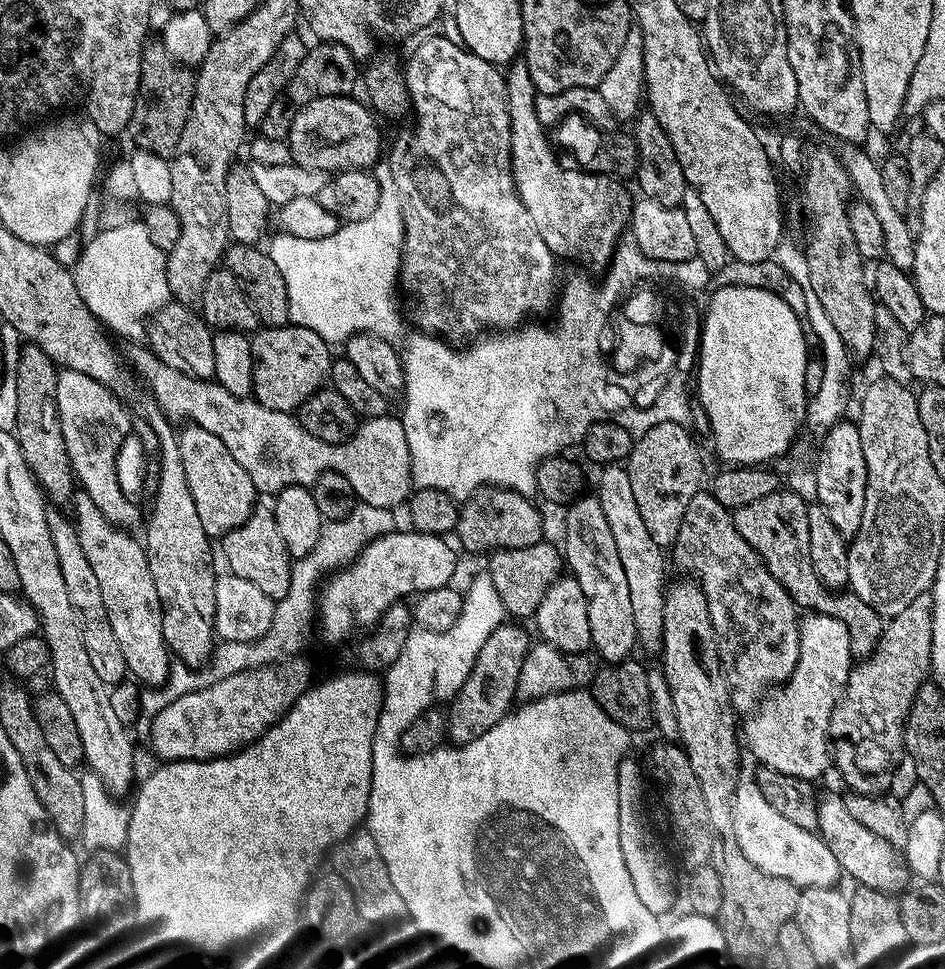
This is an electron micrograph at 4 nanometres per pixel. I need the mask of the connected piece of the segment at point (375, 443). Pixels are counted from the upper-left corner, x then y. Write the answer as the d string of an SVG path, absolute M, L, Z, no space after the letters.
M395 415L379 416L368 420L368 428L364 429L364 440L353 436L356 441L356 464L348 468L352 472L352 480L356 480L357 501L378 506L379 508L399 509L407 501L414 488L412 478L412 459L410 458L410 446L406 438L403 419L394 418Z

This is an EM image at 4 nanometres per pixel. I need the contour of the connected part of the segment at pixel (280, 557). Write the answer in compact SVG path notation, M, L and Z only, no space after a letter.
M257 506L242 526L230 530L222 538L224 556L232 560L231 567L238 570L238 575L254 582L262 594L277 601L286 598L286 590L290 590L290 574L292 566L289 560L288 547L282 542L282 534L278 534L278 522L274 518L271 507Z

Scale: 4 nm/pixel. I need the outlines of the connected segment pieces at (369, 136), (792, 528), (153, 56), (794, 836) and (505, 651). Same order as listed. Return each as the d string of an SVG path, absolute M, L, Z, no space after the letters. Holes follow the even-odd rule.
M352 96L318 98L296 117L290 136L292 163L327 174L344 172L348 168L371 169L371 164L381 159L380 128L376 123L378 120L371 107L364 102L359 104Z
M781 490L735 509L732 521L738 534L742 534L742 538L746 538L746 542L750 542L750 546L754 546L757 554L764 559L764 565L770 574L774 574L778 588L789 605L809 608L818 614L826 614L826 618L842 622L853 649L865 648L873 639L878 617L846 582L824 580L814 562L814 550L810 550L804 505L805 502L792 492Z
M160 42L152 43L145 43L144 53L140 55L140 89L136 91L134 110L126 132L132 135L139 151L171 157L190 114L196 77L191 67L184 67L176 61Z
M754 782L745 788L740 786L735 789L732 825L738 838L738 846L742 854L746 854L746 858L755 860L761 866L767 866L773 873L783 874L785 877L788 875L796 886L835 888L841 883L839 880L846 876L846 869L838 854L834 854L834 850L826 846L816 829L805 821L790 818L790 814L782 814L782 810L770 806L759 783ZM772 827L781 828L781 832Z
M519 623L500 624L498 630L494 630L494 634L486 638L482 650L478 650L478 658L474 658L474 666L466 682L462 682L462 686L447 705L446 736L453 745L468 743L478 738L513 711L512 700L517 699L518 674L522 674L522 662L530 647L527 630L516 624Z

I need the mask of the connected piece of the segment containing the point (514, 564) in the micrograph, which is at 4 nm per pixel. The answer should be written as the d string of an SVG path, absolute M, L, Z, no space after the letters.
M541 542L534 546L522 546L521 548L499 548L498 551L487 557L488 572L486 572L486 579L494 586L494 590L498 590L498 598L502 598L502 606L509 617L535 617L536 607L542 602L546 590L550 588L555 580L560 578L562 574L562 569L560 569L560 566L562 568L561 549L559 547L556 549L554 545L548 543Z

